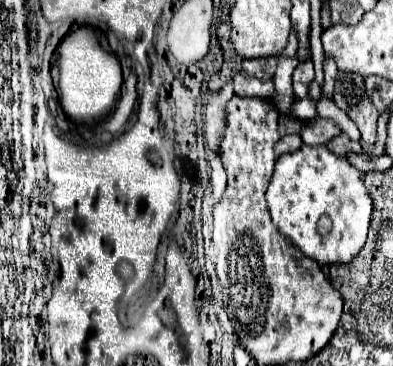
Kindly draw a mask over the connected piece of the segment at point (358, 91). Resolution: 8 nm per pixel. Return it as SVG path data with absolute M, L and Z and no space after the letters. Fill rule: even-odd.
M339 72L335 78L335 104L357 124L361 138L373 146L377 140L377 108L365 94L365 80L359 74Z

